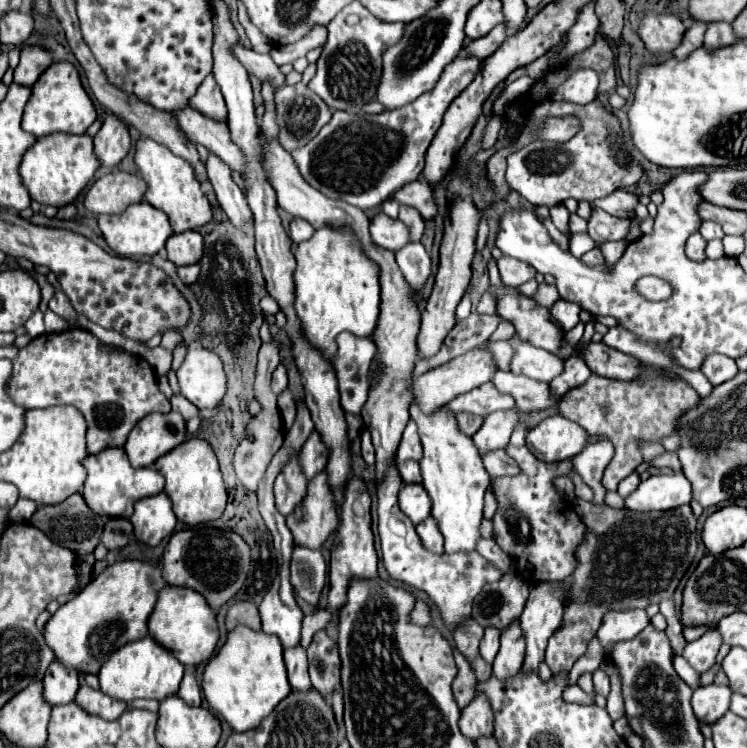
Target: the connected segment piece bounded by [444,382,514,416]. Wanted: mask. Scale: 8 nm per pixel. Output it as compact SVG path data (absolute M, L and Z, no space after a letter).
M486 382L480 388L474 388L462 396L458 396L456 400L448 402L444 408L454 414L470 412L470 414L478 414L478 416L488 416L496 410L512 410L514 400L508 394L496 392L496 388L492 388L492 384Z

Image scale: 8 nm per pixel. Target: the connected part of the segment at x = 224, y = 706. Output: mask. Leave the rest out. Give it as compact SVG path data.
M244 626L232 630L226 644L204 668L202 692L210 708L216 710L234 732L258 728L260 722L292 692L286 678L280 640L262 630L254 632Z

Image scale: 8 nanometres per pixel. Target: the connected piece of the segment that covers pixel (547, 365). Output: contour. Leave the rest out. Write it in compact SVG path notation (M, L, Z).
M512 336L510 340L516 340L512 344L514 346L514 356L510 362L512 374L522 374L522 376L528 376L540 382L550 382L562 372L564 360L558 358L556 354L544 348L536 348L530 342L518 340L516 336Z

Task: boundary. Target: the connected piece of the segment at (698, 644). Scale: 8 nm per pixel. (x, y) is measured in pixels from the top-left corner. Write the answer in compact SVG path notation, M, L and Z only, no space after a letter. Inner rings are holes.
M710 630L702 638L688 642L682 656L688 660L688 664L696 672L702 674L714 666L714 658L718 654L718 648L720 648L720 634L716 630Z

